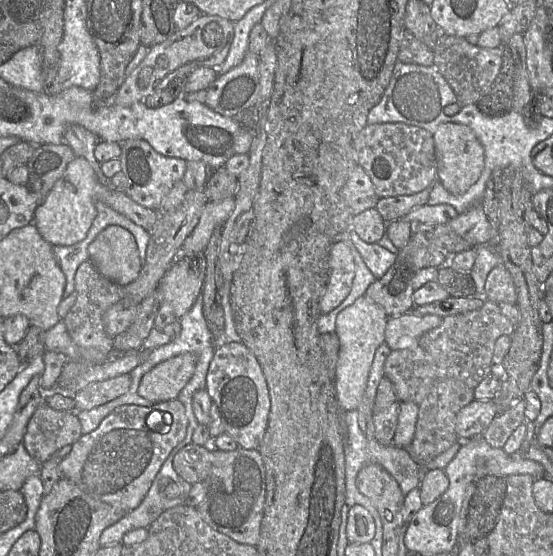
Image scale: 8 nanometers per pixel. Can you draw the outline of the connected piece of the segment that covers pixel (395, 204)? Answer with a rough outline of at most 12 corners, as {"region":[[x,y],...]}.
{"region":[[432,186],[413,195],[380,198],[387,223],[427,205]]}

